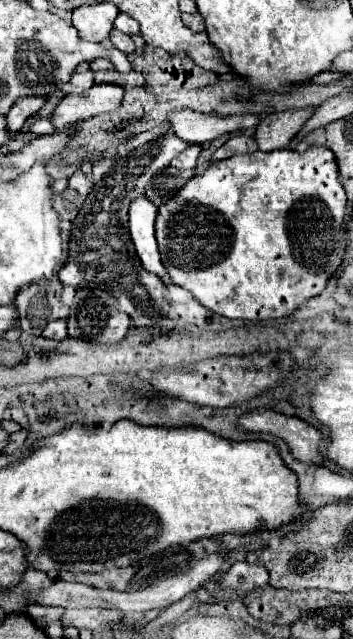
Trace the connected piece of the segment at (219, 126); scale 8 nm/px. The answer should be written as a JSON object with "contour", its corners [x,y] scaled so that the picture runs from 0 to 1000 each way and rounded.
{"contour":[[[499,172],[499,175],[482,175],[482,191],[493,194],[493,207],[504,216],[538,225],[578,225],[663,203],[725,200],[737,194],[737,182],[691,178],[691,182],[612,185],[550,172]]]}

